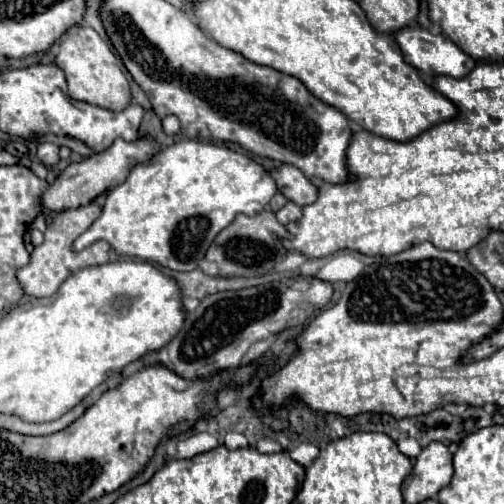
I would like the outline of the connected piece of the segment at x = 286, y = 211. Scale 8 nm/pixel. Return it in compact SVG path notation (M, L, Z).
M288 201L288 203L276 213L276 217L278 217L278 221L280 221L282 225L288 225L288 223L298 221L298 219L302 217L302 207L298 207L298 205L294 205L294 203Z

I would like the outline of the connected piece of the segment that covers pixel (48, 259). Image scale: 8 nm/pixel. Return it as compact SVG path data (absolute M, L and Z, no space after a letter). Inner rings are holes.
M92 201L92 203L82 205L78 209L62 211L52 219L48 229L44 231L44 243L32 251L30 263L18 271L18 281L20 281L20 285L24 287L24 291L28 295L32 295L32 297L50 297L50 293L56 293L58 285L70 273L76 273L78 269L84 269L84 267L90 267L90 265L102 265L102 263L108 261L110 245L104 243L104 241L94 243L94 245L90 245L90 247L86 247L82 251L72 249L74 239L78 235L82 235L100 217L100 213L102 213L102 205Z

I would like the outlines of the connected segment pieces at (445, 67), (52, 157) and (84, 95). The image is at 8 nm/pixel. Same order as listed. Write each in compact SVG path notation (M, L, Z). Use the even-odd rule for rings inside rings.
M412 25L412 27L406 27L402 31L398 31L396 35L396 41L404 53L404 59L414 65L416 69L420 69L422 73L430 75L430 77L438 77L438 75L450 75L450 77L466 77L472 73L472 69L476 67L476 61L466 55L462 49L458 49L448 37L444 35L432 35L430 31L426 31L424 27L420 25Z
M40 143L38 145L38 159L44 165L56 165L58 163L58 151L60 151L60 147L54 143Z
M72 27L60 39L60 51L56 55L56 65L64 69L68 79L68 95L76 101L86 101L104 109L122 111L132 103L132 93L128 79L118 63L116 55L110 51L106 41L92 27Z

